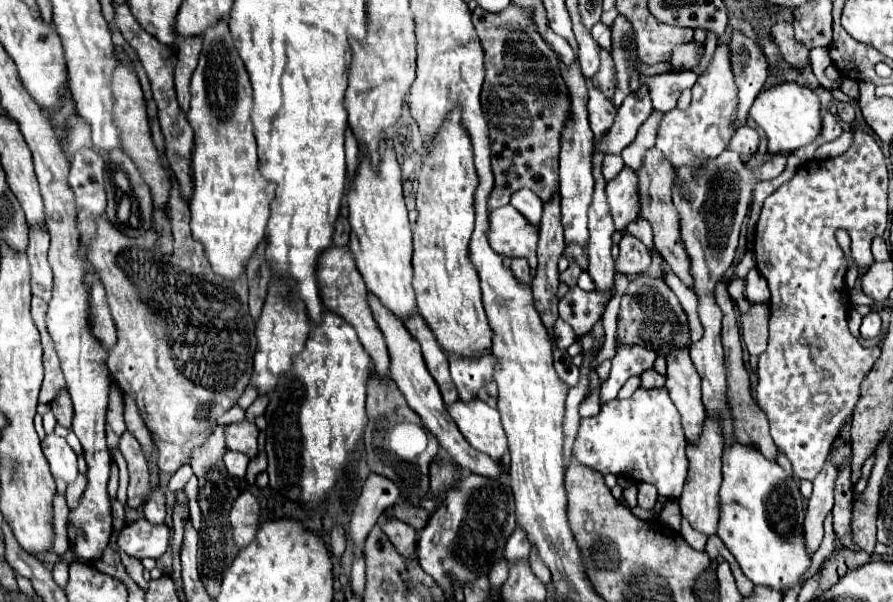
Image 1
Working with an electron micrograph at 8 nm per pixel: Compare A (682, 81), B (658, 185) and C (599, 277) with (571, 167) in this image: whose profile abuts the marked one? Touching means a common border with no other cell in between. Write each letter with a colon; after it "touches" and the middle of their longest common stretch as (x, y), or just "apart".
A: apart
B: apart
C: touches (591, 201)

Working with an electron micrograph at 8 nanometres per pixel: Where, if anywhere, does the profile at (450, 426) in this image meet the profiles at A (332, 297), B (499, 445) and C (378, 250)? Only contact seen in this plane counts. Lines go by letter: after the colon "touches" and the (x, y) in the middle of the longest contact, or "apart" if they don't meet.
A: touches (382, 334)
B: touches (467, 440)
C: touches (384, 307)

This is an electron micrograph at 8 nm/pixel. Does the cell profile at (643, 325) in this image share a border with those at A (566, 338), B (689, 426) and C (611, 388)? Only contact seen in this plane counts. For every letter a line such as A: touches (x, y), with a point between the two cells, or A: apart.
A: apart
B: touches (677, 349)
C: touches (639, 345)

